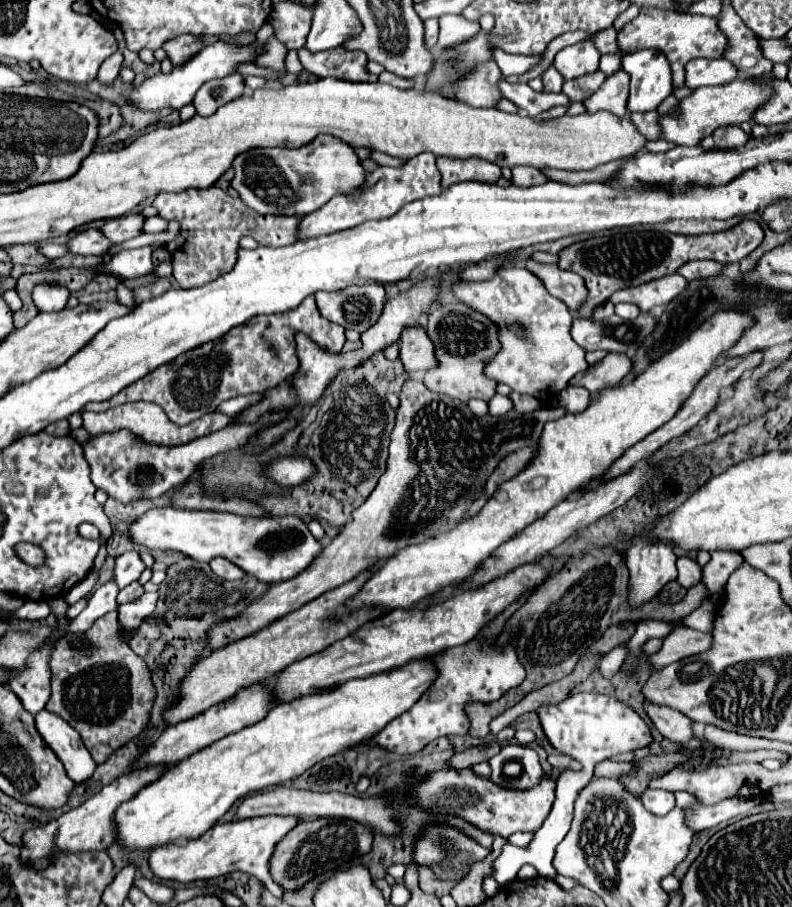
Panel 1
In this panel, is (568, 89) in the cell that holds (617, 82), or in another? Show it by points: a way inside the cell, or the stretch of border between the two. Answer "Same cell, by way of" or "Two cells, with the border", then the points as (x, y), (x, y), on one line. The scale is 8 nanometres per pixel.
Two cells, with the border (584, 102), (600, 88), (600, 85), (606, 80), (607, 76)

